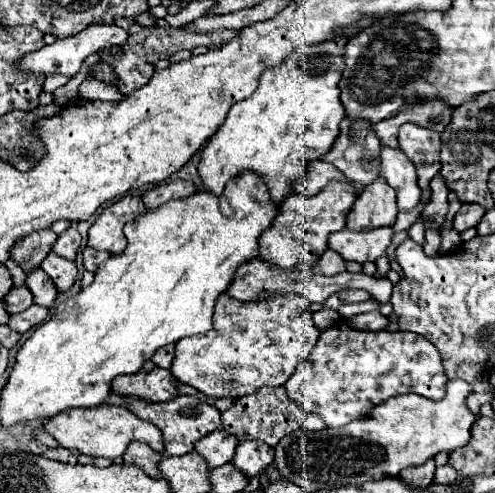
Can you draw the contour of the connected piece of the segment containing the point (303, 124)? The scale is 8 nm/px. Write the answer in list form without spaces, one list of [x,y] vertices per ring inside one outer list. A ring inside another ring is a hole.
[[[330,39],[318,45],[300,45],[282,65],[266,69],[252,97],[230,107],[224,125],[204,147],[198,163],[204,189],[222,195],[228,181],[244,171],[254,171],[264,179],[270,199],[282,203],[294,191],[306,163],[326,155],[340,133],[340,121],[344,119],[344,107],[338,99],[342,55],[342,43]]]

